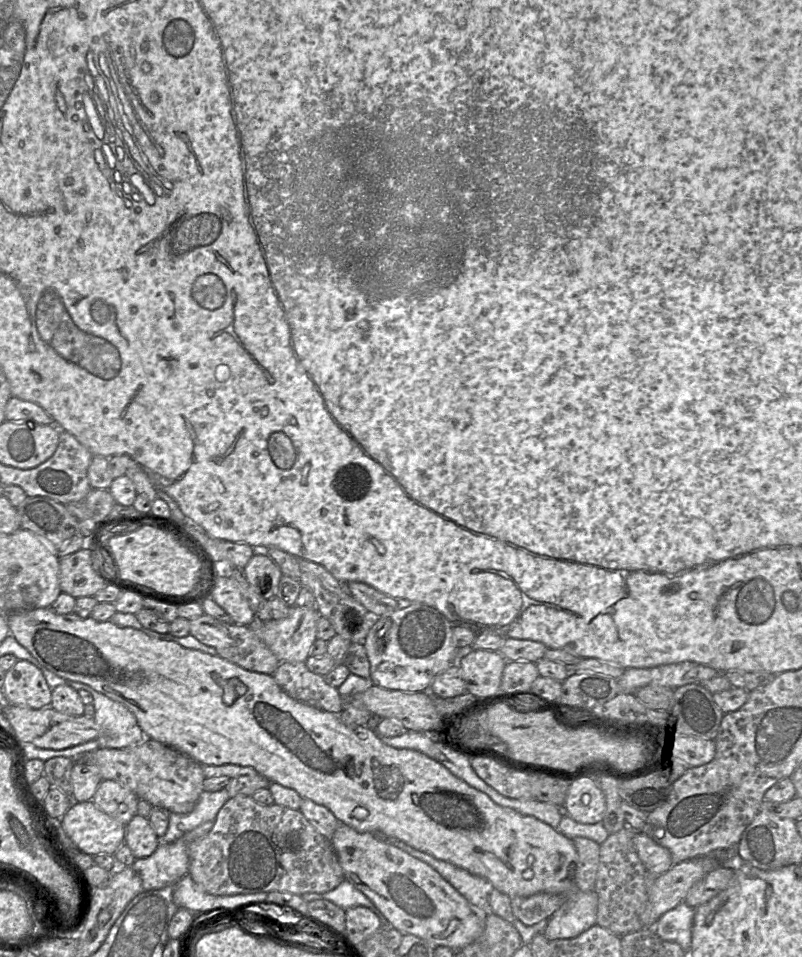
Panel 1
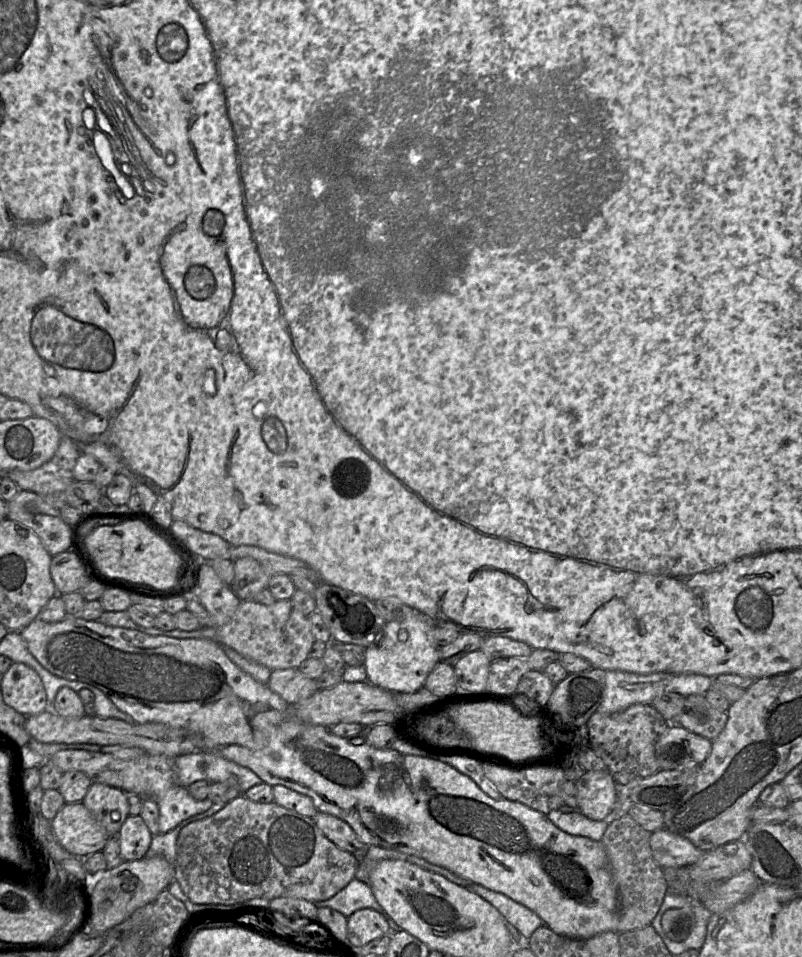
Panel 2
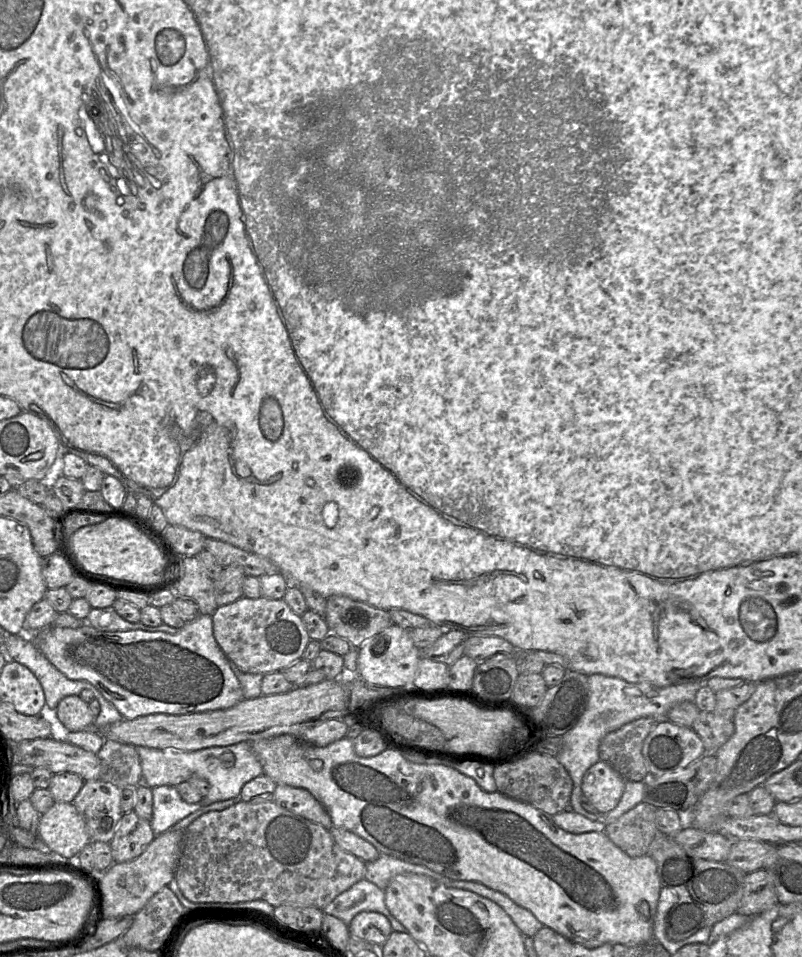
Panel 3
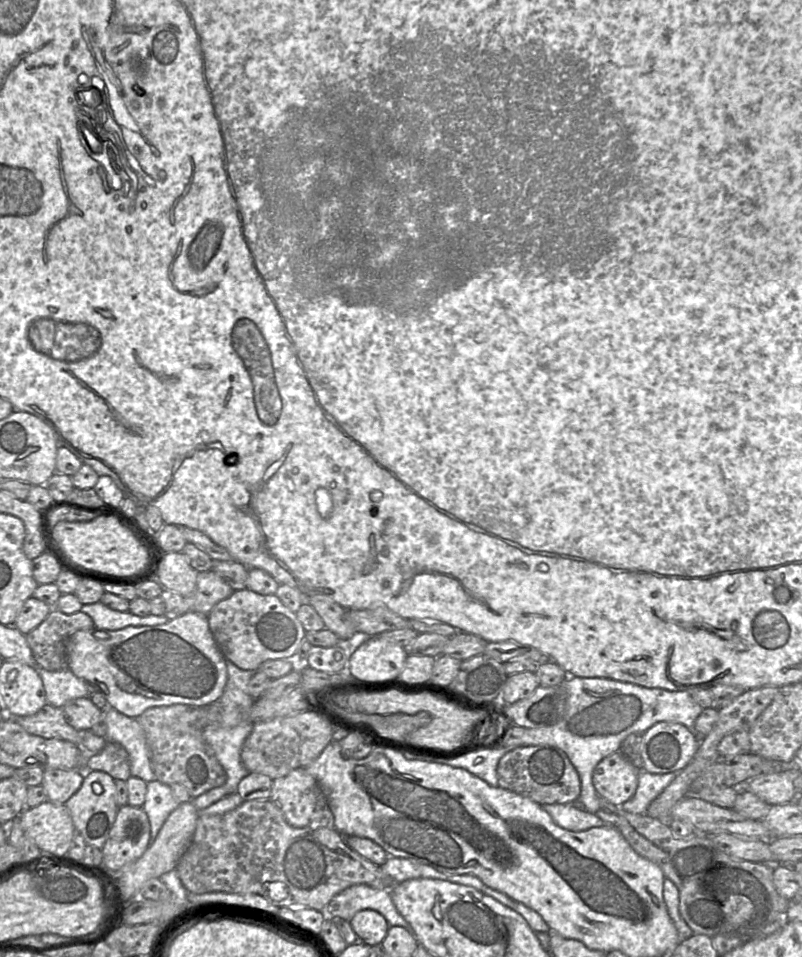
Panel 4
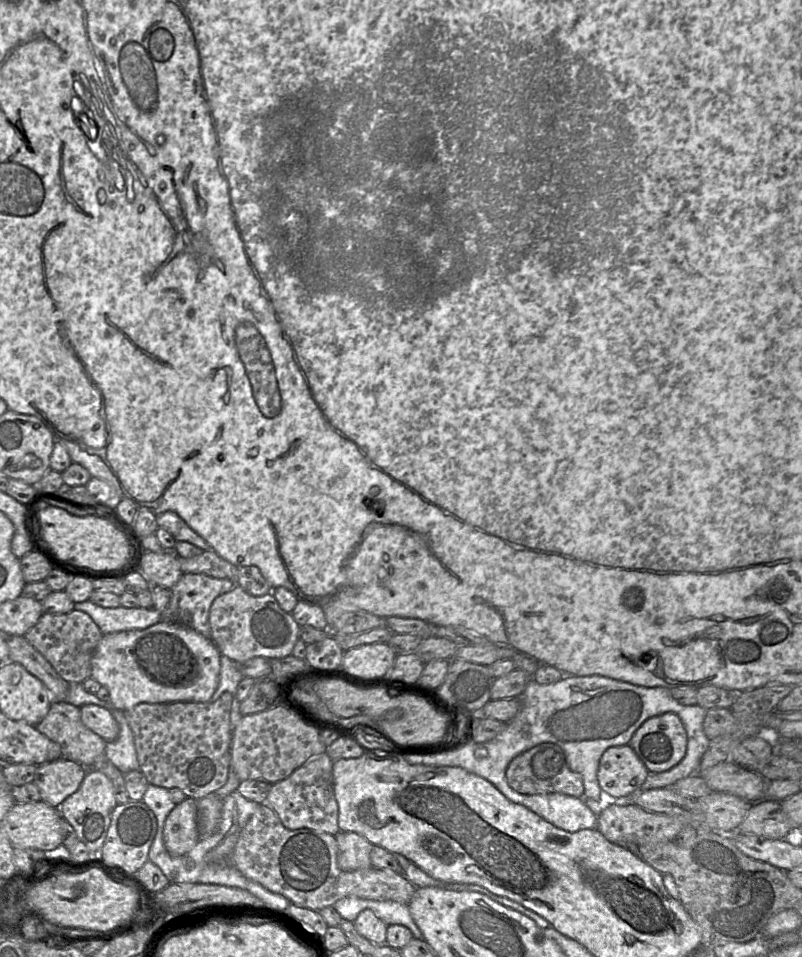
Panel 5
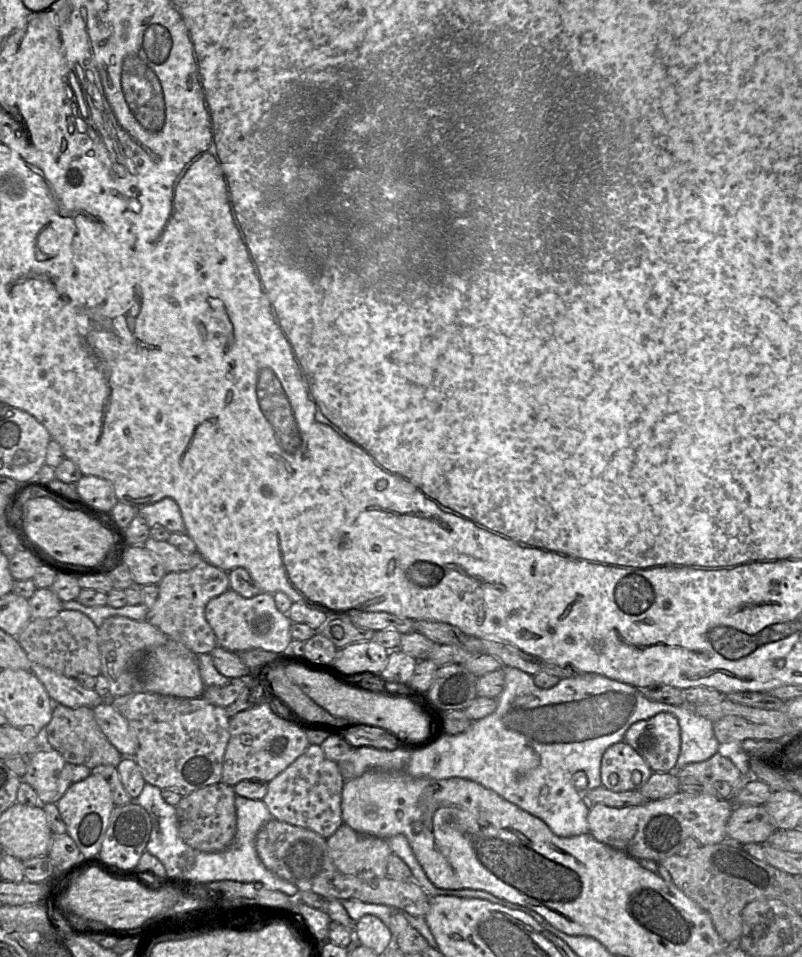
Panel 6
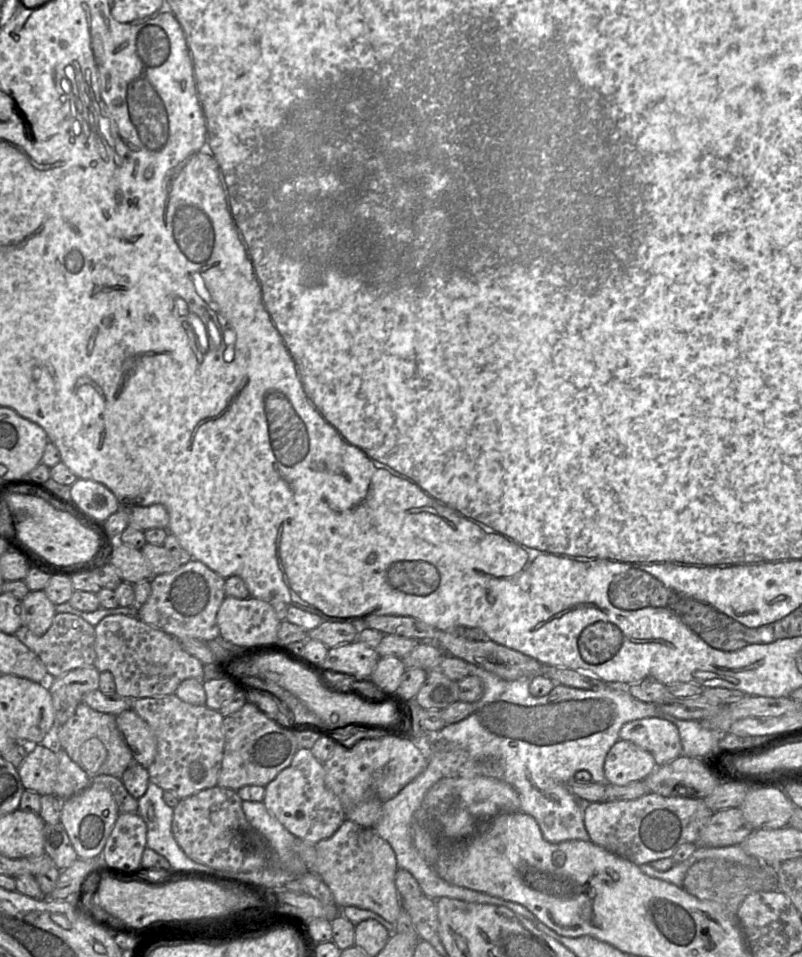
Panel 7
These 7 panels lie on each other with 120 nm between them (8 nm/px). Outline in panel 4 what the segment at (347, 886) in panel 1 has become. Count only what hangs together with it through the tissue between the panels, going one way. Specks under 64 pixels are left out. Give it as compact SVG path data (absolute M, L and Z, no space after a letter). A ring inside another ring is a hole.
M366 884L350 886L335 895L325 907L327 917L340 917L348 922L361 910L372 909L382 914L390 926L405 928L415 937L412 926L396 909L391 891Z

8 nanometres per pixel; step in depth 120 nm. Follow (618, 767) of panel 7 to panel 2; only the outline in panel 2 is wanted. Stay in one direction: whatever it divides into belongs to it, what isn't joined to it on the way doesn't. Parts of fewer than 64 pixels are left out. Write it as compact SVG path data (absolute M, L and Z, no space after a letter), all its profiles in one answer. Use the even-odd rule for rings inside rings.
M607 770L587 771L576 781L577 810L591 820L604 820L612 812L618 785Z

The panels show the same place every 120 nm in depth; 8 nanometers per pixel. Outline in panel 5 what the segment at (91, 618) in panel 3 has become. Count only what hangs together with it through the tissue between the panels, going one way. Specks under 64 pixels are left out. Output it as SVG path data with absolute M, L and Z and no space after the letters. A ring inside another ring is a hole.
M90 600L77 602L74 610L87 613L103 635L129 630L145 629L161 621L161 612L154 608L104 608Z

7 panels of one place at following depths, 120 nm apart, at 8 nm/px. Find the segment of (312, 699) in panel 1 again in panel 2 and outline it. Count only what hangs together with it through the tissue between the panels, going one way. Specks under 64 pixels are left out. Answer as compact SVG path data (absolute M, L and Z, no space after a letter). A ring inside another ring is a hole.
M298 668L272 670L267 685L271 691L281 696L289 704L303 701L319 690L315 679L304 675Z

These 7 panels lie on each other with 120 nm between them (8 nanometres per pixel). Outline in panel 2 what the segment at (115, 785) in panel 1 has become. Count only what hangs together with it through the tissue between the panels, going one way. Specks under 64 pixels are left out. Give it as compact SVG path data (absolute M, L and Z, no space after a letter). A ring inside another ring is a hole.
M92 783L82 800L110 836L116 836L129 814L128 794L102 783Z

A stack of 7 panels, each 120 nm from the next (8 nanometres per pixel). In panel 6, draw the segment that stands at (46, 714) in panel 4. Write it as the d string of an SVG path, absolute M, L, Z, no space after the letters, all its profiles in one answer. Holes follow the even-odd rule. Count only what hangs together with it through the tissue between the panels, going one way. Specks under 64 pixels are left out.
M54 705L52 718L45 727L45 732L49 749L57 751L69 764L82 765L89 769L101 765L117 768L123 758L99 728L93 708L69 708L63 705Z

